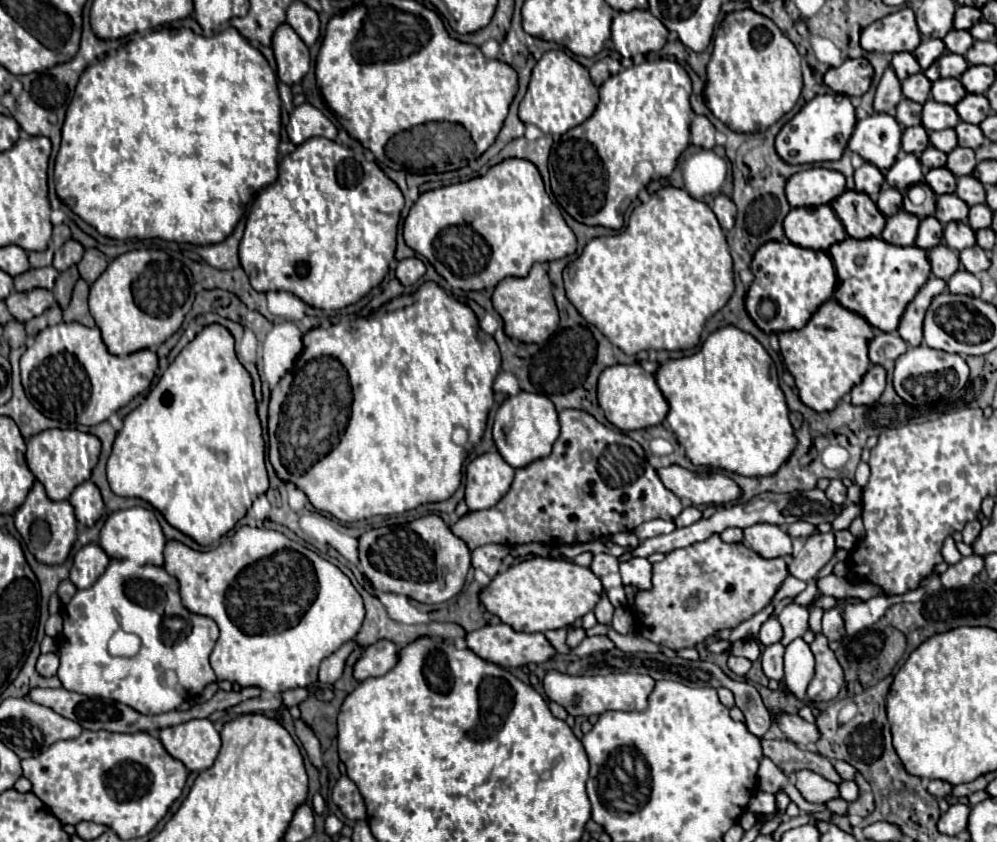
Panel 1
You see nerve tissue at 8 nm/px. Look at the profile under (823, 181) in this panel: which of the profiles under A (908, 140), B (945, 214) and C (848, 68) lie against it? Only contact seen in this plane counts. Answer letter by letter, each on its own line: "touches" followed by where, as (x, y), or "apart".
A: apart
B: apart
C: apart

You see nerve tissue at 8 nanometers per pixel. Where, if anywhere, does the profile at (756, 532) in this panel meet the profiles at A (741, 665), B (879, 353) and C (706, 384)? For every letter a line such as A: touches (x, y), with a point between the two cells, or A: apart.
A: apart
B: apart
C: apart

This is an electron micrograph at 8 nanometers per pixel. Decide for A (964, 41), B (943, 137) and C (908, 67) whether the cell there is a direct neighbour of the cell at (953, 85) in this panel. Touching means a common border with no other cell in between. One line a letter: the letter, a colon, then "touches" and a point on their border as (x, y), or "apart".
A: apart
B: apart
C: apart

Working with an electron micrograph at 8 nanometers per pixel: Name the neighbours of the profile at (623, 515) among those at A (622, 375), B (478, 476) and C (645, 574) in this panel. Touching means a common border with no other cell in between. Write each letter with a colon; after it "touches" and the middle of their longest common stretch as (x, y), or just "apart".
A: touches (619, 429)
B: touches (500, 499)
C: apart

